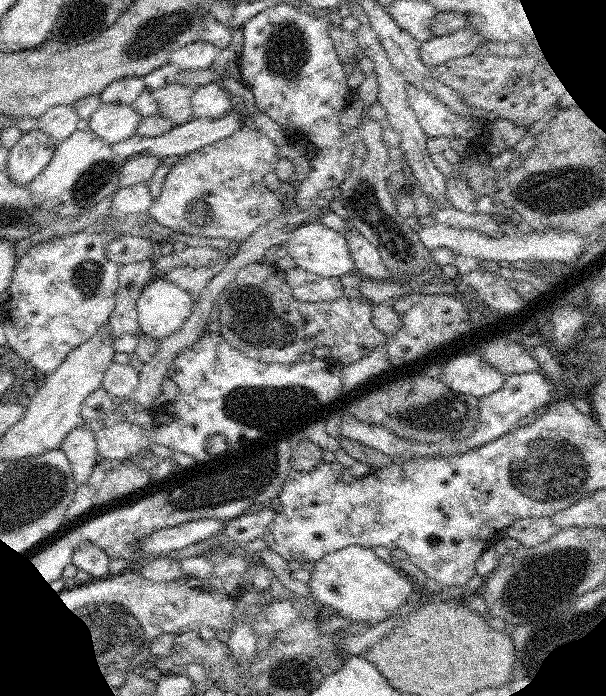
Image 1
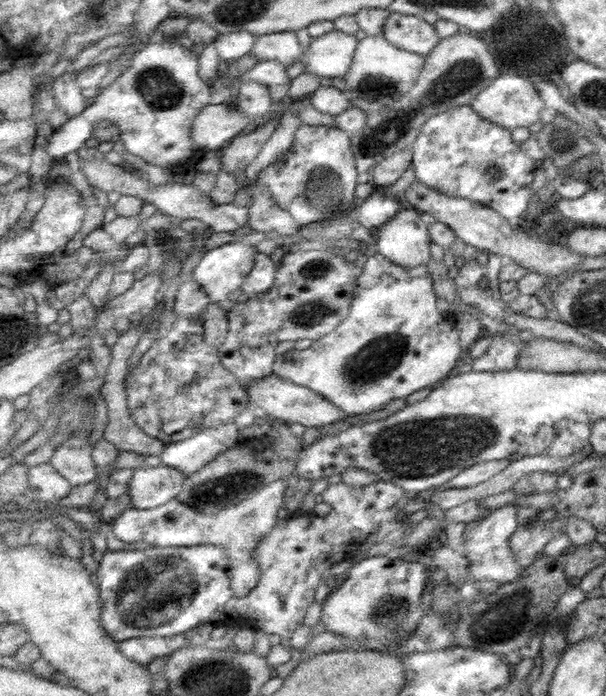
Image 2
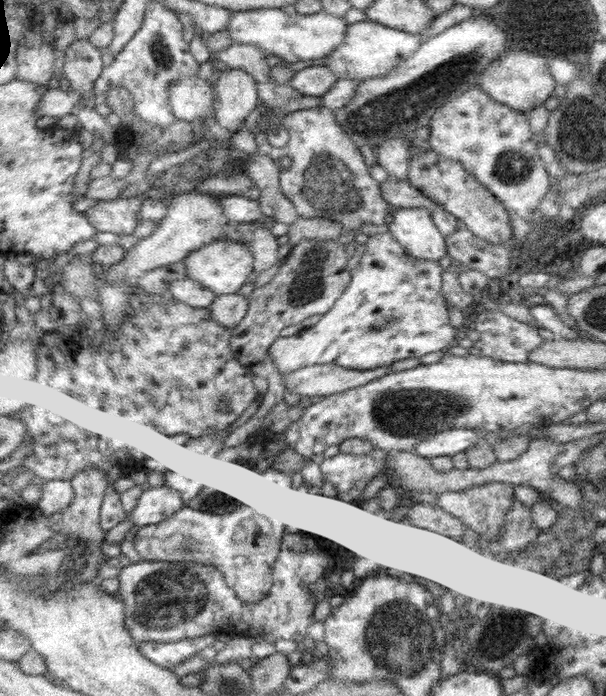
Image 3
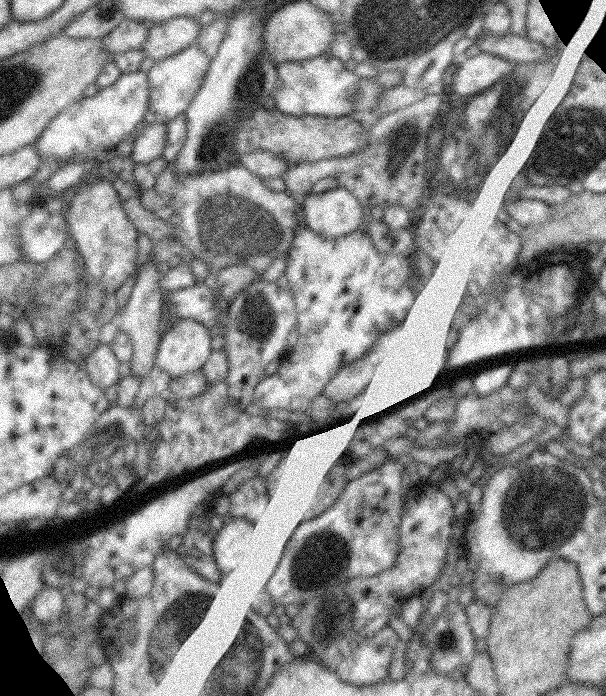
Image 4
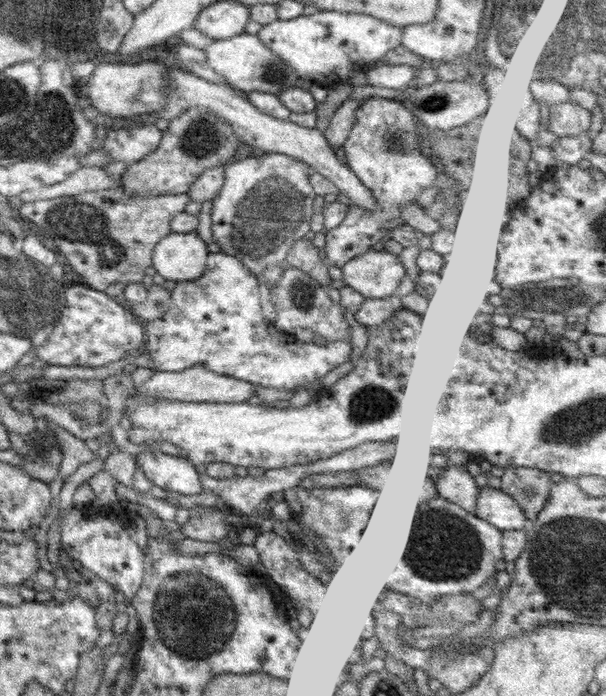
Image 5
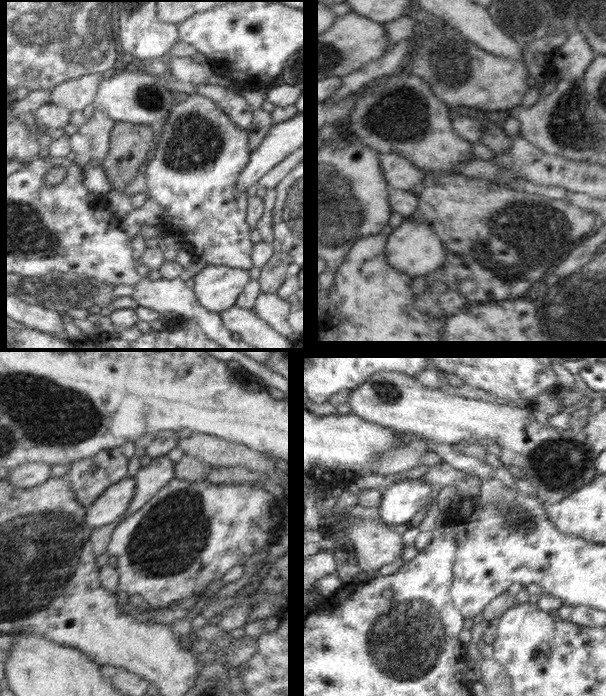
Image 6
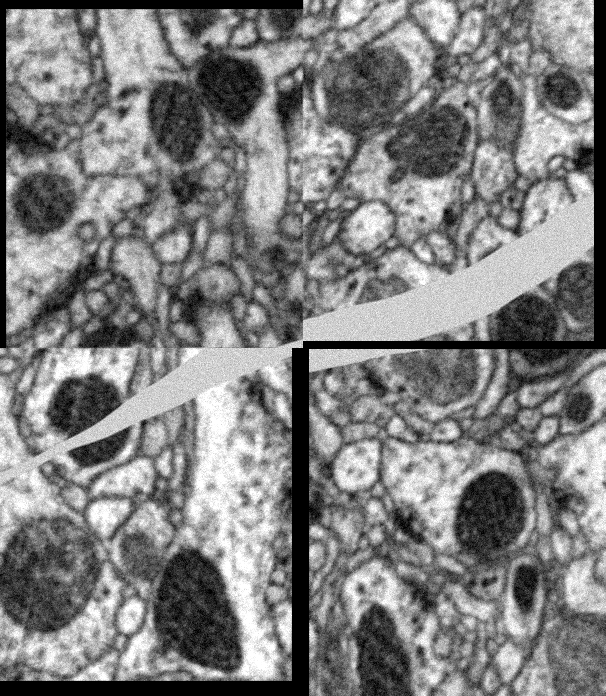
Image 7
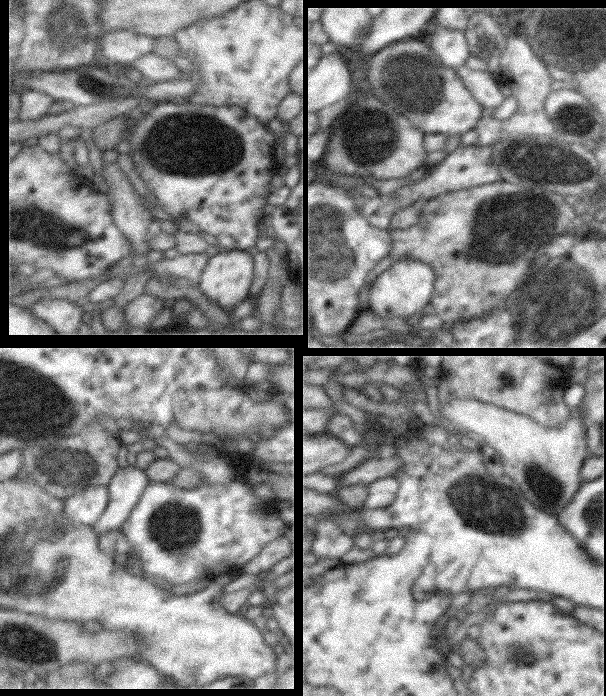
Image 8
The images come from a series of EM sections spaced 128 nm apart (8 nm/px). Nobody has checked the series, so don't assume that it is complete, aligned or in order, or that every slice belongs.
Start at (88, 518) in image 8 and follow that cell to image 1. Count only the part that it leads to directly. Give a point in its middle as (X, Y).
(467, 376)

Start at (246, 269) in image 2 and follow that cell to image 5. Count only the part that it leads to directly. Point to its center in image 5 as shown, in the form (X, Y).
(373, 275)

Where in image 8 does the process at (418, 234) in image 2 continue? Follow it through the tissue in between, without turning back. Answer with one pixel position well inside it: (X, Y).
(408, 286)

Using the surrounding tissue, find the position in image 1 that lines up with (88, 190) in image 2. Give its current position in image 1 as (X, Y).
(399, 104)

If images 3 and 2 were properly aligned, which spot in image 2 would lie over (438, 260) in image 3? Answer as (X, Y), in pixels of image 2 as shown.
(430, 270)

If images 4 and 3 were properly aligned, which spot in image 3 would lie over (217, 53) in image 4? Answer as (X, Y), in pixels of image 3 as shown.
(413, 53)

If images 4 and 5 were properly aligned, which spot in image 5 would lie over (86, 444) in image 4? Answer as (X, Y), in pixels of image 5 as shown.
(541, 292)

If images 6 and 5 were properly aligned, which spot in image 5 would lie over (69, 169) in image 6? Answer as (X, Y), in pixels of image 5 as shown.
(562, 175)

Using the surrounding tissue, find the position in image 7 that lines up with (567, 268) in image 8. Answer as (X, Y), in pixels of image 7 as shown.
(397, 93)

